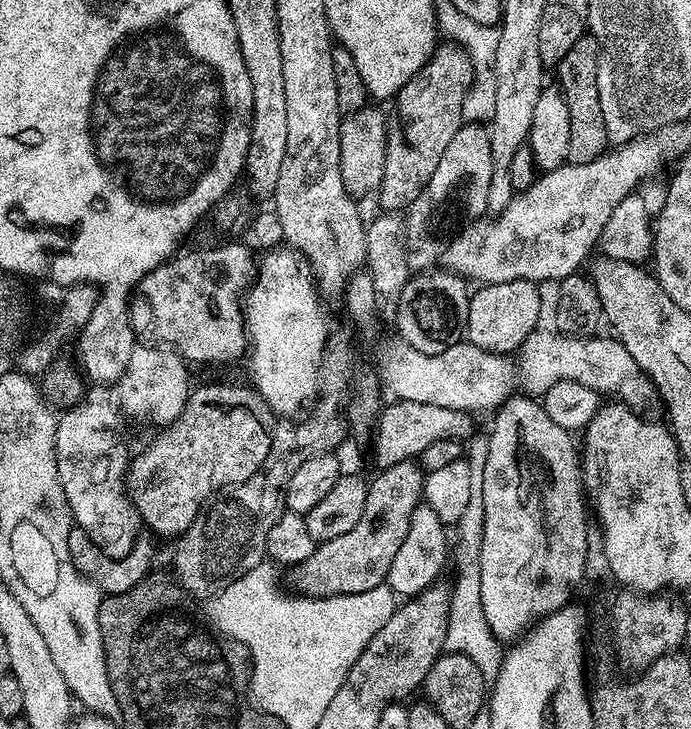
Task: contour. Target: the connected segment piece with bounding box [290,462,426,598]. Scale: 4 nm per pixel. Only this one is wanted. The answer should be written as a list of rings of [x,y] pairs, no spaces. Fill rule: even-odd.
[[[405,462],[398,466],[379,469],[375,474],[377,476],[371,477],[368,486],[366,510],[362,514],[362,518],[358,518],[358,526],[354,526],[354,530],[350,530],[338,538],[330,538],[330,542],[317,544],[314,554],[310,554],[310,558],[306,558],[306,562],[291,565],[290,572],[292,572],[293,584],[291,587],[299,595],[313,596],[314,598],[353,596],[354,594],[362,594],[366,590],[374,590],[374,586],[387,581],[388,571],[394,561],[394,556],[406,539],[414,510],[422,504],[426,473],[419,463]]]

